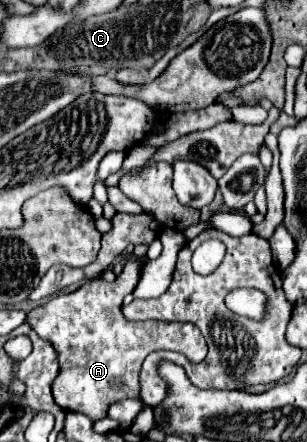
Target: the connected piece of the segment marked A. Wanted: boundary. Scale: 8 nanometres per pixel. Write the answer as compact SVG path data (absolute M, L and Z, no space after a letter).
M144 260L128 262L114 282L94 278L72 294L56 296L28 312L26 322L40 338L52 342L60 360L60 374L52 384L56 404L70 412L82 412L92 420L102 420L108 406L122 398L138 398L138 372L144 358L156 350L174 350L190 362L206 358L206 340L194 324L188 322L128 322L122 314L122 298L130 294L142 272Z

